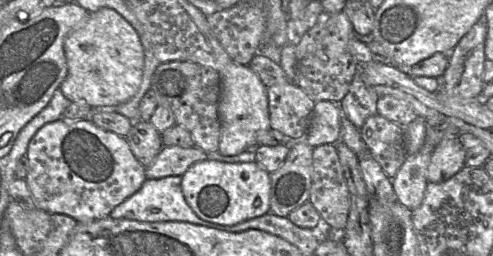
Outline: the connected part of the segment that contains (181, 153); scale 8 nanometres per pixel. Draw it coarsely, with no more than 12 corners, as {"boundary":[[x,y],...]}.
{"boundary":[[163,146],[146,167],[147,179],[182,176],[208,153]]}

